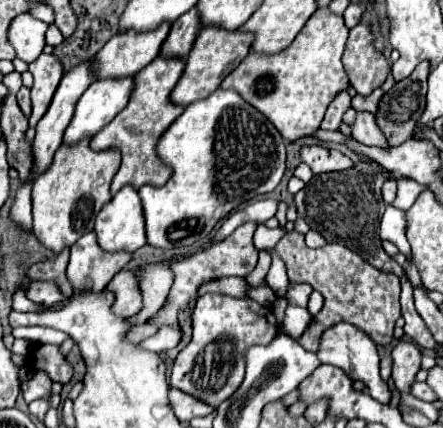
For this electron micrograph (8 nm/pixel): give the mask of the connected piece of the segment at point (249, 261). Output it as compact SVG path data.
M246 223L246 225L238 227L234 233L230 233L228 237L210 243L208 249L202 249L202 251L188 255L188 257L182 257L182 259L172 259L170 269L174 273L174 283L170 287L170 293L168 293L162 309L154 317L150 317L146 323L156 327L156 329L174 327L174 329L182 331L182 321L178 317L184 315L192 323L192 309L196 303L196 295L204 283L208 283L212 279L228 277L228 275L246 277L256 267L256 261L258 261L258 249L252 243L254 227L256 227L256 223Z

